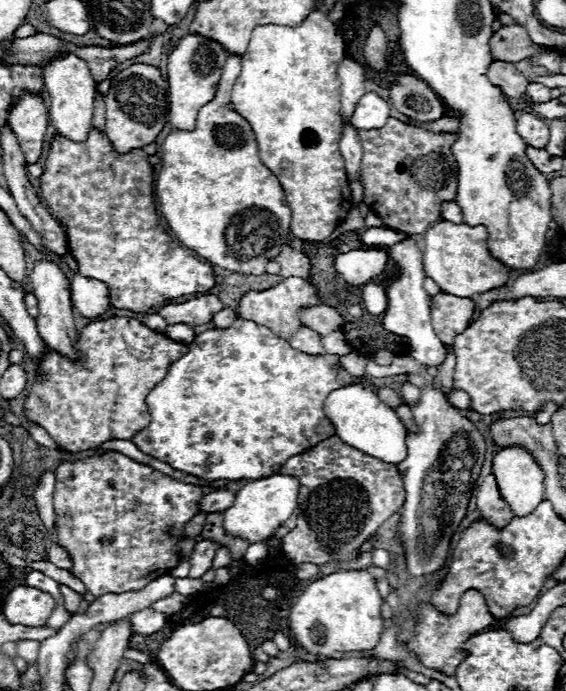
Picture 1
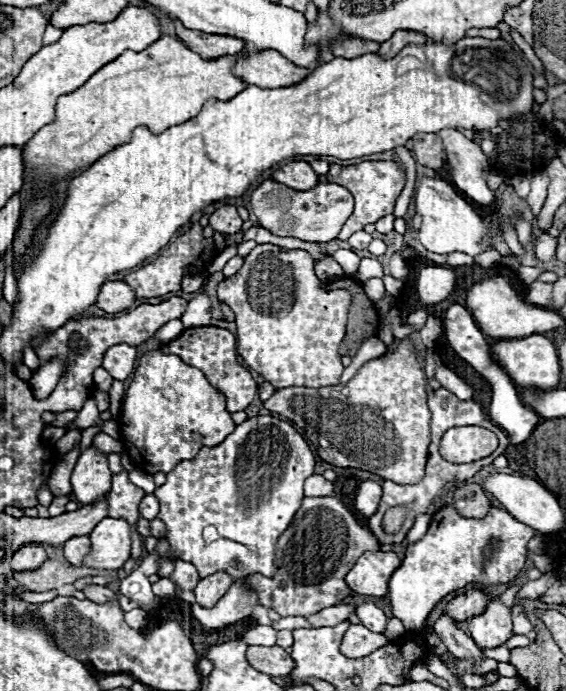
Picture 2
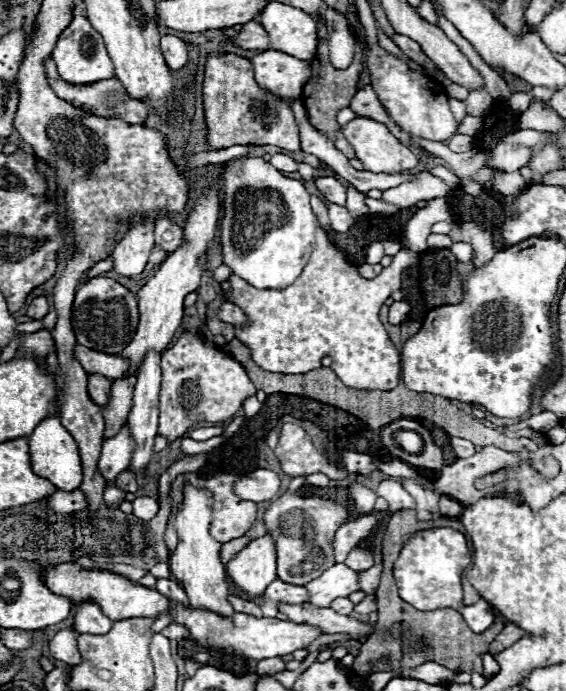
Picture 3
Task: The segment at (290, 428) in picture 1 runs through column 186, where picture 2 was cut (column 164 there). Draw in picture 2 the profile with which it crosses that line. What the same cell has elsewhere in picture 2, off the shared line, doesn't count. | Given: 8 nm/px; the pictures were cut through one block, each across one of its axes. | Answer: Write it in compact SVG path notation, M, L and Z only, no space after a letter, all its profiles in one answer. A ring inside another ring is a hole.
M156 348L140 358L122 402L118 428L124 448L138 470L168 474L182 460L194 460L202 446L218 446L236 424L226 410L224 394L198 368Z

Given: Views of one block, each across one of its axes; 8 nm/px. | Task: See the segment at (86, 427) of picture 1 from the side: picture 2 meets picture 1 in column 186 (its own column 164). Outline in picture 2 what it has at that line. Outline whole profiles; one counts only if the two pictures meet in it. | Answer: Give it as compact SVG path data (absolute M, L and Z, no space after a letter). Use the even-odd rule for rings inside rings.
M200 326L200 328L188 328L184 330L176 340L168 342L164 346L164 352L180 356L186 364L200 368L206 378L210 380L212 386L216 386L224 396L226 396L226 406L228 412L240 412L244 410L258 392L256 380L250 376L250 372L238 364L238 354L236 354L236 336L230 334L226 328L218 326Z

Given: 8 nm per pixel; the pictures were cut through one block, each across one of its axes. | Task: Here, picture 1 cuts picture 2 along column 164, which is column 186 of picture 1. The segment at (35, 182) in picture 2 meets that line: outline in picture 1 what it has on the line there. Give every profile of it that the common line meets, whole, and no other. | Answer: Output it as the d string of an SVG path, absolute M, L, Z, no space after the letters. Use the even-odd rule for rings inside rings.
M188 34L180 40L180 44L174 48L174 52L167 60L168 82L168 116L167 121L172 128L182 130L194 130L198 110L214 100L216 86L222 76L222 66L228 58L228 50L218 44L216 40L204 38L200 34Z

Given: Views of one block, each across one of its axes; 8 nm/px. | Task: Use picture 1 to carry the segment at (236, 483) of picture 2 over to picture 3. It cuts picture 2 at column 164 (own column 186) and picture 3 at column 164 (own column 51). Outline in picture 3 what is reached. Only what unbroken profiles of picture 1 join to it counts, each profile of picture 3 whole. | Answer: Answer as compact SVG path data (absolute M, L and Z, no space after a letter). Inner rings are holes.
M190 472L190 474L180 474L180 476L174 480L174 484L172 484L174 510L172 510L172 516L170 516L170 520L168 520L168 528L166 528L166 534L164 534L164 540L166 540L166 544L168 544L170 550L174 550L174 548L176 548L176 542L178 542L176 530L174 530L174 526L172 526L172 520L174 520L176 512L178 512L178 504L182 502L182 488L184 488L186 482L192 482L194 486L200 486L200 488L206 488L206 490L214 492L214 520L212 520L212 524L210 524L210 534L212 534L218 542L230 542L230 540L234 540L234 538L244 536L244 532L246 532L246 530L254 524L254 520L256 520L256 504L254 504L254 502L248 502L248 500L240 500L240 498L234 494L234 482L236 482L236 478L238 478L238 474L224 474L224 472L220 472L220 474L216 474L216 476L200 476L200 474Z

